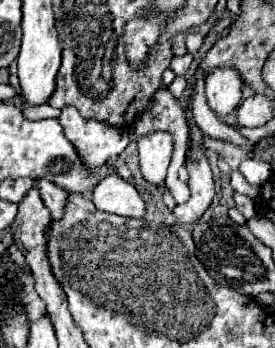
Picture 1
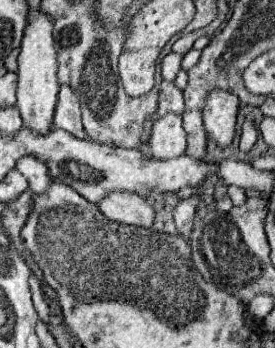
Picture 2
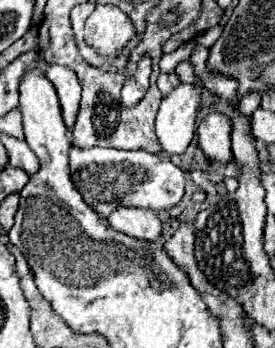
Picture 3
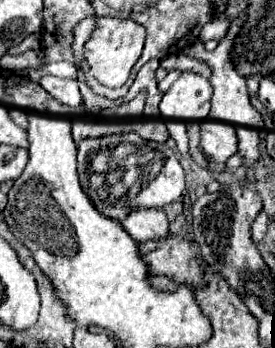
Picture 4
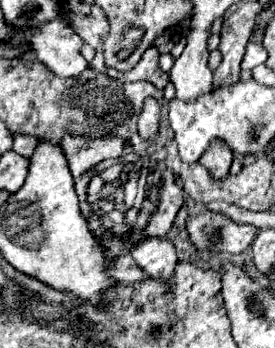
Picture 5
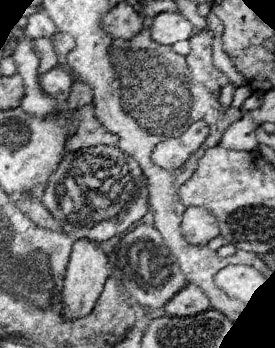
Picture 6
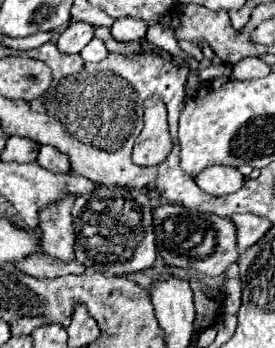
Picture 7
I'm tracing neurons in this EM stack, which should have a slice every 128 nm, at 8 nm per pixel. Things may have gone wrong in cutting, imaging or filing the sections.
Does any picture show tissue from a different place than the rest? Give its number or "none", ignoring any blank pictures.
none

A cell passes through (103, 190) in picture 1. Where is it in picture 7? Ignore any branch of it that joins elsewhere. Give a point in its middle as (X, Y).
(173, 299)

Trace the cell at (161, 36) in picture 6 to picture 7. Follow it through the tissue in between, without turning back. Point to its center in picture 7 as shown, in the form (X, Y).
(75, 39)

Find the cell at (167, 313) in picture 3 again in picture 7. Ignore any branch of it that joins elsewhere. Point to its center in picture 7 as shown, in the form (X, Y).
(5, 243)

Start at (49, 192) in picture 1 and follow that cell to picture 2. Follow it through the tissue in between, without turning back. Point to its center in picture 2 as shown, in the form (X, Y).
(34, 169)

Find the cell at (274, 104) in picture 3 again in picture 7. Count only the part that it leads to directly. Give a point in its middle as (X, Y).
(248, 69)

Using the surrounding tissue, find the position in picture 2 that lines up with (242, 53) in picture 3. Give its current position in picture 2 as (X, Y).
(242, 54)

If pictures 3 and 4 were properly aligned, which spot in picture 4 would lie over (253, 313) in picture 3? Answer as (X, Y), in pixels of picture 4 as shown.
(255, 306)

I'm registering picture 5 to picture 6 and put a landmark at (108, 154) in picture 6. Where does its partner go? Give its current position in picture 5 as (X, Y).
(104, 177)

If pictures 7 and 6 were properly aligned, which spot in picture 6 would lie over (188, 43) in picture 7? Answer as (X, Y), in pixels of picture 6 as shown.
(259, 106)

